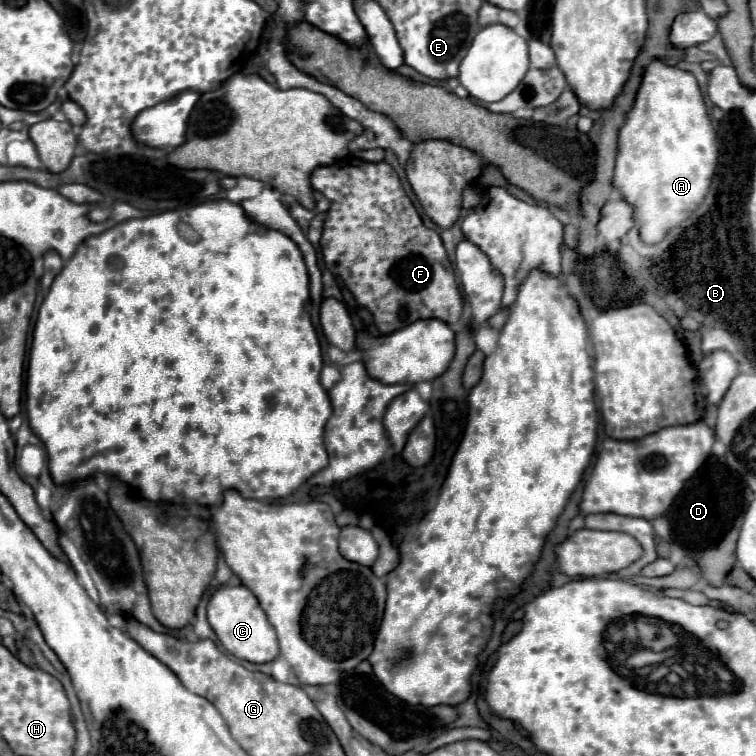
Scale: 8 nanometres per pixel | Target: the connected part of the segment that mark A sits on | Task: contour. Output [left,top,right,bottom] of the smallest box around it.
[614,61,718,243]

